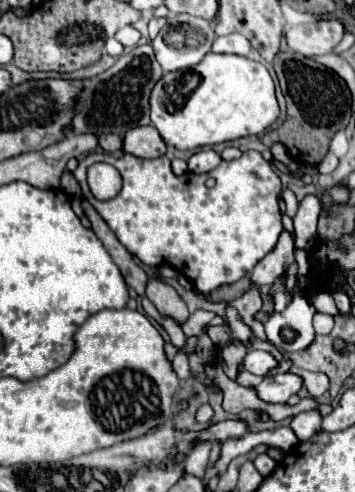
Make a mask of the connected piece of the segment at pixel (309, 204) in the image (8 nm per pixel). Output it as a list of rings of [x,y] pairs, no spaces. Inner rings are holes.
[[[313,194],[307,195],[299,204],[297,214],[293,218],[297,249],[301,249],[310,240],[316,238],[320,208],[319,199]]]

